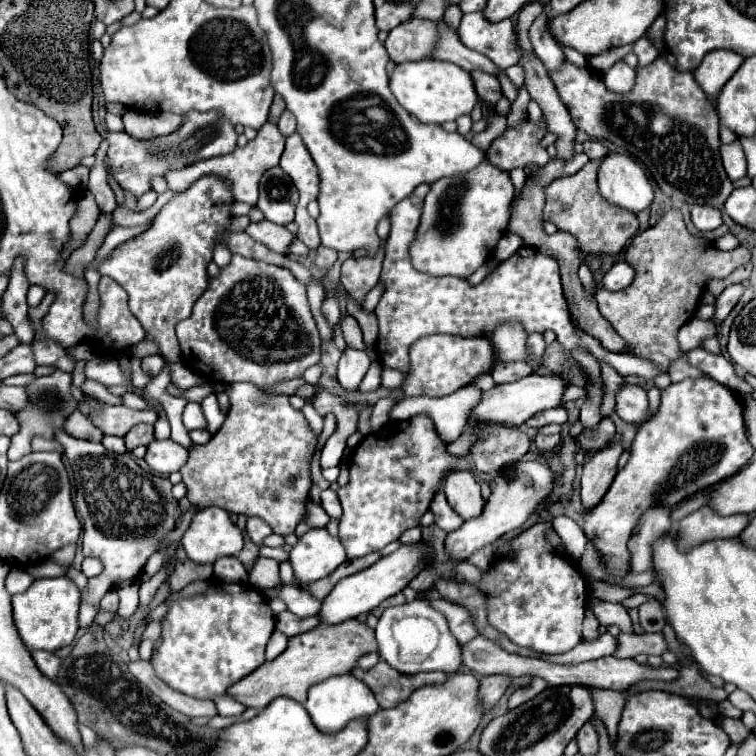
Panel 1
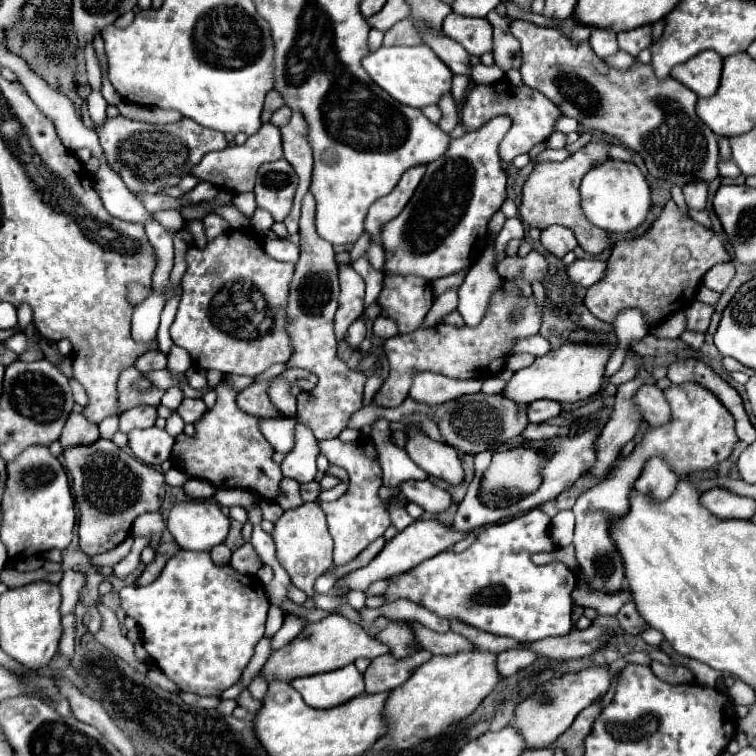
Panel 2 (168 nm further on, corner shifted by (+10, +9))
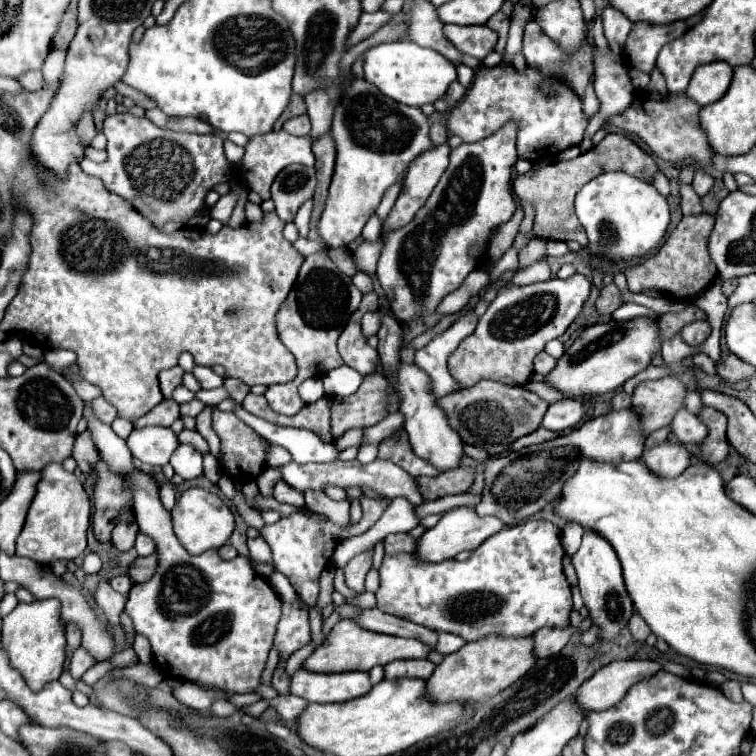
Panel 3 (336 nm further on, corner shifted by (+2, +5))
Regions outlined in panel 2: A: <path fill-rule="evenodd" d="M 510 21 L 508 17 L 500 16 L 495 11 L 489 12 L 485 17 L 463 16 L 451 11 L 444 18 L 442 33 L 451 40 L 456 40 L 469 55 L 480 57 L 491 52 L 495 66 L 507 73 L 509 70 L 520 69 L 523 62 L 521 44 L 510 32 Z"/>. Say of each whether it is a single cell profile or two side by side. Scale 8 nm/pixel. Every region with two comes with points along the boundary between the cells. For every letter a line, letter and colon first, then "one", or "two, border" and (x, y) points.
A: two, border (485, 16), (492, 28), (491, 52)

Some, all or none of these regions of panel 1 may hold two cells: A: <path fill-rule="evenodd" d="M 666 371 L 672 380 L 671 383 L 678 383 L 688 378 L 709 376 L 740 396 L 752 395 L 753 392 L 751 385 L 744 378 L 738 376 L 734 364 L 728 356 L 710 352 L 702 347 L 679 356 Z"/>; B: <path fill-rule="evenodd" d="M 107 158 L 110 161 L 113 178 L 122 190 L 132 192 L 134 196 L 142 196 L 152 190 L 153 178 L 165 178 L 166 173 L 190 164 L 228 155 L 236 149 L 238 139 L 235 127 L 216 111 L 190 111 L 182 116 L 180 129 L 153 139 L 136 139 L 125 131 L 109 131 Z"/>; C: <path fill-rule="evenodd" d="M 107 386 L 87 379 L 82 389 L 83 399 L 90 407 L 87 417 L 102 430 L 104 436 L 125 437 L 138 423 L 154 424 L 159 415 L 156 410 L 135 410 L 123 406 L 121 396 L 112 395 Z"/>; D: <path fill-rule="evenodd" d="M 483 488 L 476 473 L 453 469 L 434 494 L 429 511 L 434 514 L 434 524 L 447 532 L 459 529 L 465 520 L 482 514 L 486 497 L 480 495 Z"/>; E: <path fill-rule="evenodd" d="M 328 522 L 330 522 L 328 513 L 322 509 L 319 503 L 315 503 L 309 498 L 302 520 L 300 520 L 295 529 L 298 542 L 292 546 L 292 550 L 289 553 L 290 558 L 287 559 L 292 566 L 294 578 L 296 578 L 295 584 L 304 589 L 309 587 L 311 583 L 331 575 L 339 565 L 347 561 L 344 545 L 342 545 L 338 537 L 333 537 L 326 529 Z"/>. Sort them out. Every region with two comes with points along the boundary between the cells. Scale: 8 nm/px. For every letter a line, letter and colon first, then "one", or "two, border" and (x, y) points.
A: two, border (684, 354), (687, 361), (705, 375)
B: one
C: two, border (85, 395), (88, 393), (102, 402), (121, 405)
D: two, border (441, 487), (447, 502), (464, 520)
E: two, border (325, 528), (322, 526), (315, 527), (298, 538)

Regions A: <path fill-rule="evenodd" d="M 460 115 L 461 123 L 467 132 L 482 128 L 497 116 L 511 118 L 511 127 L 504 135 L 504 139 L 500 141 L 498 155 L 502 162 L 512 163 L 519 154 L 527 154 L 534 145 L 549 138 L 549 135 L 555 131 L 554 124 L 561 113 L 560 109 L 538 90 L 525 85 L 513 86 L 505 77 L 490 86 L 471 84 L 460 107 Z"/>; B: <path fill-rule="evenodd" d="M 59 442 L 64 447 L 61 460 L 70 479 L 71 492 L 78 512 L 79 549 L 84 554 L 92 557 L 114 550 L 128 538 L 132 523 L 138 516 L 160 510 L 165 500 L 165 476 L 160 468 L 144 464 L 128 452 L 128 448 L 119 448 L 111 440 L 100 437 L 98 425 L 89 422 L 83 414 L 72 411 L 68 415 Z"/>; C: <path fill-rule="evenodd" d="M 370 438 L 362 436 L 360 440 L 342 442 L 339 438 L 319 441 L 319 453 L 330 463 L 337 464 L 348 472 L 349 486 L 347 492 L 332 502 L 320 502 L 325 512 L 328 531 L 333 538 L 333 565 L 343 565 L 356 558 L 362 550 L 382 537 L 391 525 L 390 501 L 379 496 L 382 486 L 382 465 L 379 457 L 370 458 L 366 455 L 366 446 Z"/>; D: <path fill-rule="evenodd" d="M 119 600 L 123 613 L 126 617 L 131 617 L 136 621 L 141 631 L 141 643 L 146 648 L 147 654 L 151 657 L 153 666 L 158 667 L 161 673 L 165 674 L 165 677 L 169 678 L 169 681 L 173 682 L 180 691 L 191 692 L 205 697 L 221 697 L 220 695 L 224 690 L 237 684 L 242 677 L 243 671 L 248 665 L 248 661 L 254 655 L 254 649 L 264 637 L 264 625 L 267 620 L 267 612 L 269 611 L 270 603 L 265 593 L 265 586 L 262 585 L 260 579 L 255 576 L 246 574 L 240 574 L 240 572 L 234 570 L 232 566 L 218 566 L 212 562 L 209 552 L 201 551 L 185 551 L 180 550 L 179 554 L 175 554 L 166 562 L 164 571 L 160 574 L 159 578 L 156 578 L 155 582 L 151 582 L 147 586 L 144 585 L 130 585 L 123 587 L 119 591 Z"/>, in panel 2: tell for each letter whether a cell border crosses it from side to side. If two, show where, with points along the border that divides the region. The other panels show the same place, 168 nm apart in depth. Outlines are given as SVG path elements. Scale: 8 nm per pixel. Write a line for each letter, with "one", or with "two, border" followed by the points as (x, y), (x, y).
A: one
B: two, border (99, 437), (88, 443), (64, 447)
C: one
D: one

